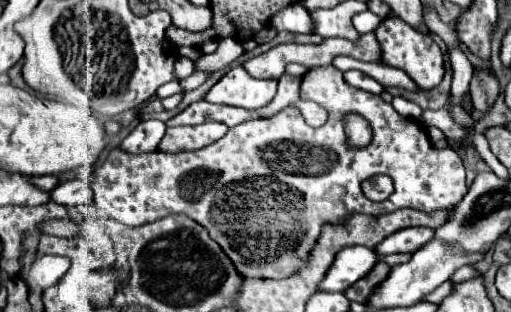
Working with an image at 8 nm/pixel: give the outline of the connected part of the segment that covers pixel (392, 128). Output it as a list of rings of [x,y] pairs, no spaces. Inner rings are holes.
[[[328,65],[310,69],[302,77],[300,99],[314,99],[322,107],[326,107],[326,125],[312,129],[306,125],[296,107],[286,107],[272,117],[244,121],[228,129],[228,133],[216,143],[198,151],[154,151],[146,155],[128,155],[120,149],[112,149],[104,165],[94,171],[94,177],[90,181],[94,189],[94,203],[104,207],[98,208],[98,218],[102,216],[105,220],[118,221],[126,227],[140,227],[172,213],[184,213],[208,229],[210,237],[230,257],[242,279],[284,279],[306,267],[310,251],[314,249],[324,225],[338,225],[354,213],[378,217],[404,207],[426,213],[452,209],[466,195],[468,187],[464,165],[454,149],[436,149],[422,125],[404,117],[400,119],[394,107],[380,95],[372,95],[346,85],[346,81],[342,79],[342,71],[338,71],[336,67]],[[350,113],[364,117],[372,127],[372,141],[366,147],[354,147],[346,139],[344,117]],[[378,173],[388,175],[394,181],[394,193],[382,203],[366,199],[360,189],[360,183],[366,177]]]

